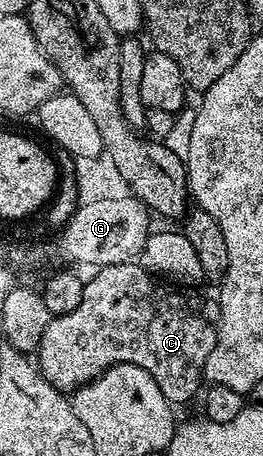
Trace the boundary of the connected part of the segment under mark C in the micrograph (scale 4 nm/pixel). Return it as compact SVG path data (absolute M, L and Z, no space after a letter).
M134 260L128 263L113 263L112 266L104 266L97 269L93 274L95 276L91 280L87 279L84 283L84 298L80 298L80 306L76 306L76 310L72 310L72 314L51 316L47 328L44 329L44 338L40 338L40 346L36 353L36 367L43 378L49 384L55 384L61 393L70 394L79 388L83 388L86 384L91 384L97 376L102 375L112 366L117 364L136 365L152 374L153 381L156 382L161 393L164 394L165 400L172 406L179 406L178 404L190 401L195 396L200 382L203 383L204 362L207 361L208 355L211 354L212 347L215 345L218 337L219 306L217 299L198 296L190 293L193 292L190 290L175 290L173 287L159 282L155 279L153 273L148 272L141 263Z

